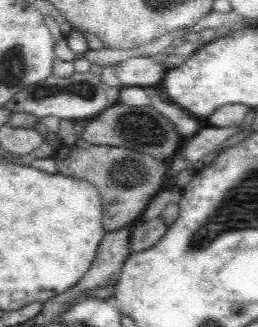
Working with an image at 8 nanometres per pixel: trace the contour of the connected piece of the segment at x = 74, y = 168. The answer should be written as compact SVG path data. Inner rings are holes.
M80 137L74 145L61 146L52 157L60 174L83 179L96 186L103 207L103 226L107 231L116 231L138 220L153 195L164 189L168 173L162 160L148 154L124 147L90 144Z

